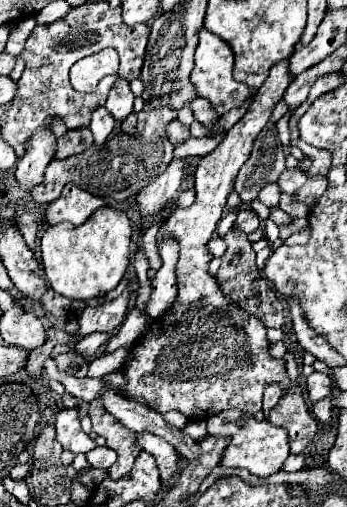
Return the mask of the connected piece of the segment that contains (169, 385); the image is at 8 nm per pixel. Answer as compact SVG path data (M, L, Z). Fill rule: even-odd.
M289 58L277 62L271 68L269 78L257 90L247 114L227 130L223 142L213 152L201 158L195 172L197 200L193 206L177 208L157 234L171 234L181 244L181 256L177 262L179 294L171 310L157 318L145 336L133 344L125 362L125 394L145 398L157 412L177 410L187 418L207 420L223 410L239 408L253 416L261 410L263 388L267 384L279 382L281 388L287 386L283 362L273 360L267 352L267 328L245 312L229 310L227 298L219 292L219 284L215 284L215 278L207 274L211 254L205 244L217 230L227 196L233 192L235 176L247 162L255 136L265 128L273 108L291 82Z

